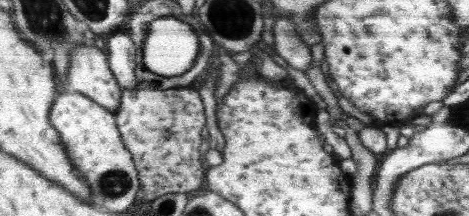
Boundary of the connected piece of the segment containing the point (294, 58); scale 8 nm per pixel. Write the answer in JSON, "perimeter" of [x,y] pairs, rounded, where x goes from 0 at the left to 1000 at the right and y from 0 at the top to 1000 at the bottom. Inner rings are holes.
{"perimeter":[[[612,88],[586,97],[582,162],[591,273],[612,319],[629,315],[655,338],[665,287],[663,227],[646,208],[642,171],[629,162],[620,106]]]}

